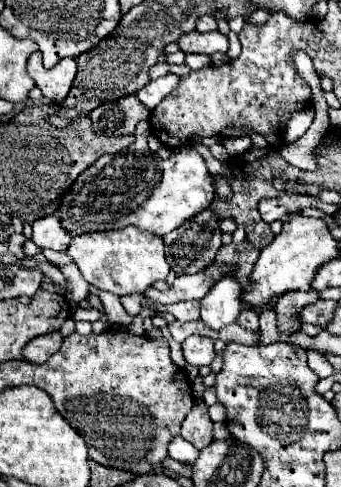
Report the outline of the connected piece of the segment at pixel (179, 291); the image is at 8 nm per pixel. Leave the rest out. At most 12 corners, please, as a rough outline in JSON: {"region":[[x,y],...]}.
{"region":[[212,264],[194,276],[175,278],[172,288],[146,296],[154,302],[174,304],[200,300],[212,280],[232,270],[230,264]]}

